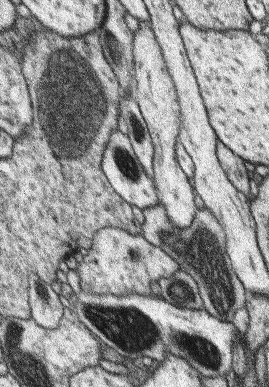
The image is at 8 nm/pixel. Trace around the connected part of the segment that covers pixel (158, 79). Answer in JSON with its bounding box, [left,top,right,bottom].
[133,21,199,227]

